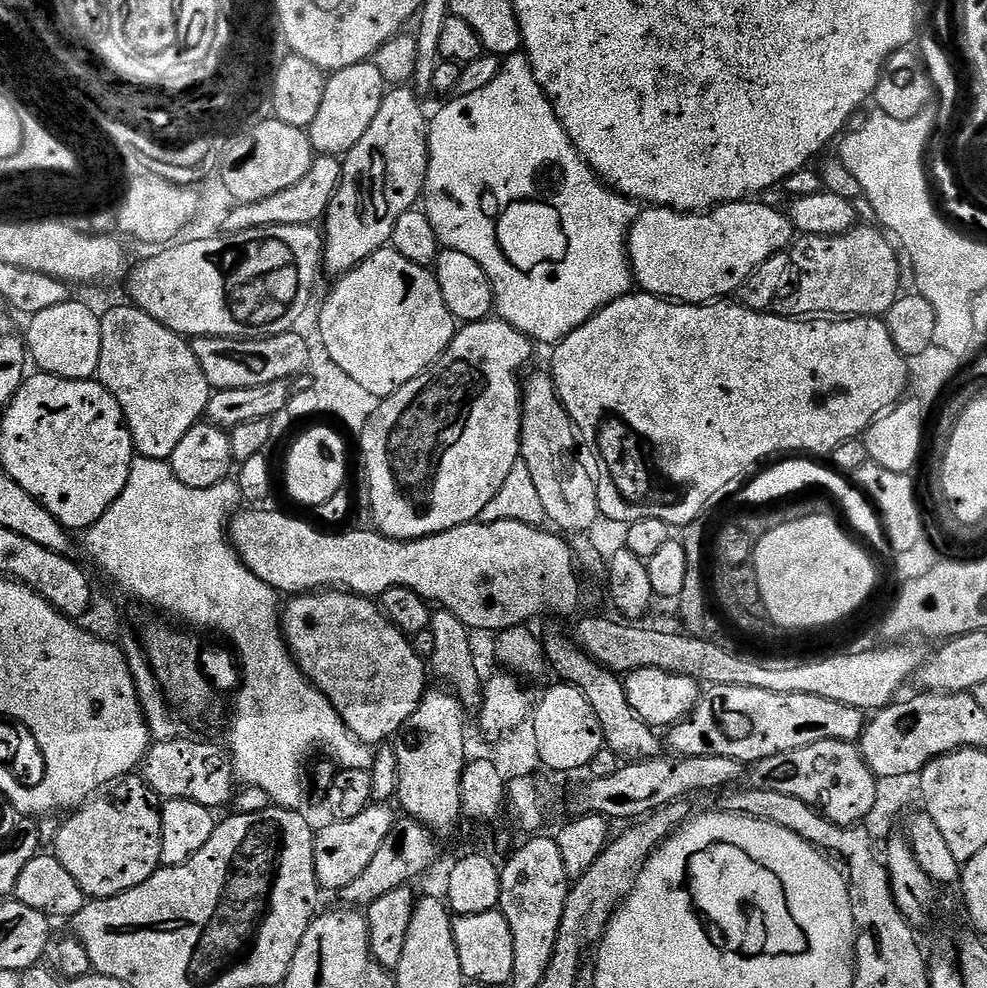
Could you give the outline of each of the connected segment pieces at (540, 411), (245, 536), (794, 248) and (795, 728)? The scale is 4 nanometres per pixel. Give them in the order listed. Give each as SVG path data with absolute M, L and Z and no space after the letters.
M547 371L530 372L523 381L520 398L520 460L534 477L534 486L538 489L548 520L556 523L555 527L561 533L587 533L590 530L587 528L594 527L596 520L601 519L596 493L597 477L588 473L587 466L576 453L578 429L556 393L551 375Z
M237 511L230 521L232 546L244 565L258 574L262 582L269 584L273 592L312 594L317 590L343 590L358 596L379 598L383 592L399 588L424 602L437 600L443 611L454 614L454 618L461 620L470 630L493 634L527 625L527 620L543 612L572 612L580 604L581 573L571 543L563 535L555 531L543 532L543 527L534 524L473 522L426 538L395 540L375 530L344 532L339 536L336 533L339 531L321 530L315 523L295 520L284 512L244 511Z
M857 226L837 236L801 235L790 248L796 284L795 315L800 318L809 314L827 314L832 318L883 317L902 292L901 257L891 243L876 226Z
M711 685L701 691L700 701L689 716L667 729L666 744L677 757L721 755L736 759L744 766L757 764L770 754L798 750L827 740L859 741L866 716L854 706L834 702L814 694L774 694L750 686Z

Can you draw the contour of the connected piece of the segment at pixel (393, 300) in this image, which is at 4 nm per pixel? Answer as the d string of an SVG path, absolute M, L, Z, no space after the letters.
M390 246L380 248L373 256L363 260L358 267L351 268L348 272L345 272L335 283L332 293L325 298L324 305L321 306L320 313L318 313L322 342L326 342L326 350L330 354L330 358L334 362L338 362L339 368L346 370L346 374L350 374L350 378L354 378L354 382L358 382L364 389L370 390L370 394L381 398L394 394L399 388L406 386L406 382L418 378L418 374L422 374L431 366L448 349L450 342L456 337L458 321L456 317L450 314L450 310L442 298L442 290L438 286L435 275L429 269L410 262L410 258L402 258L402 254L398 254Z

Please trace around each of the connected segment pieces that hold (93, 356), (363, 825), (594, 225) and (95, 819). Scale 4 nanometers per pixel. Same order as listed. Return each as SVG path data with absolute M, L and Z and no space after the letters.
M79 298L62 302L62 306L50 306L42 314L34 314L27 321L26 351L31 363L42 372L67 380L90 380L98 370L98 358L102 354L102 326L100 316Z
M374 802L358 818L350 818L339 822L328 822L324 829L319 829L316 842L316 853L314 854L314 866L316 867L316 877L321 889L339 893L362 870L366 870L366 865L372 861L374 854L382 847L382 842L386 839L386 834L396 825L398 816L388 809L389 805L384 802Z
M523 51L503 57L498 78L494 78L490 86L474 90L474 94L453 95L441 104L444 105L437 110L436 117L431 117L428 126L428 173L422 193L422 210L426 218L430 218L430 226L434 226L434 234L438 234L441 249L449 248L458 250L458 254L470 254L470 258L474 258L474 262L478 262L478 266L486 270L486 278L490 278L490 286L496 299L494 312L499 319L514 326L529 340L541 340L542 343L552 346L565 340L571 332L578 330L578 326L587 322L594 313L601 312L607 304L633 291L632 263L628 261L628 231L632 228L632 222L640 217L641 205L608 187L580 157L558 114L554 114L554 106L546 98L542 86L538 86L534 70Z
M129 774L109 784L80 805L56 832L54 855L78 882L85 897L110 898L146 882L161 867L161 805L139 775Z

